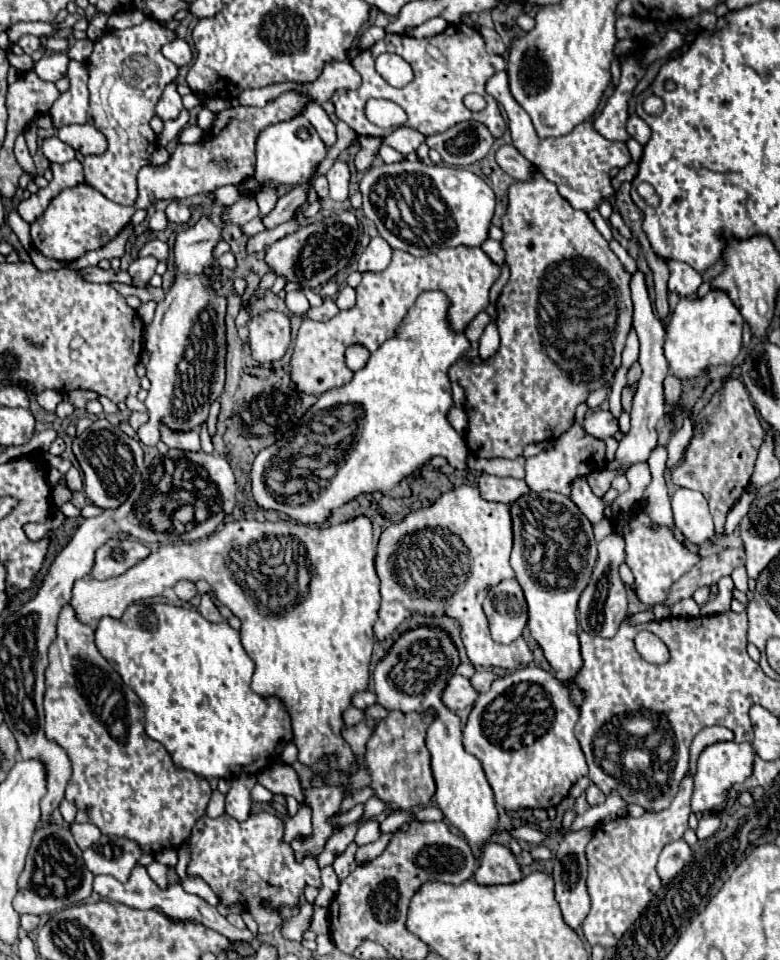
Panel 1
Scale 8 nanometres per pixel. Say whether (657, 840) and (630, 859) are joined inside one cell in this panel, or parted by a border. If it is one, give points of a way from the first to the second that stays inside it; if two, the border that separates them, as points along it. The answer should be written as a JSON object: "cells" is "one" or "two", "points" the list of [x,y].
{"cells":"one","points":[[653,835],[642,850]]}

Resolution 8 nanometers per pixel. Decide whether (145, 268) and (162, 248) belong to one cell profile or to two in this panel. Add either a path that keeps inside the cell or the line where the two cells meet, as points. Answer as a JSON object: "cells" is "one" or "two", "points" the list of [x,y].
{"cells":"two","points":[[136,256],[138,256],[140,259],[147,256],[154,256],[156,259],[159,259],[160,261]]}

